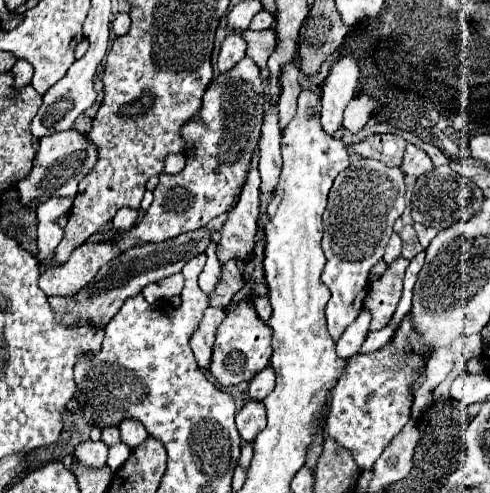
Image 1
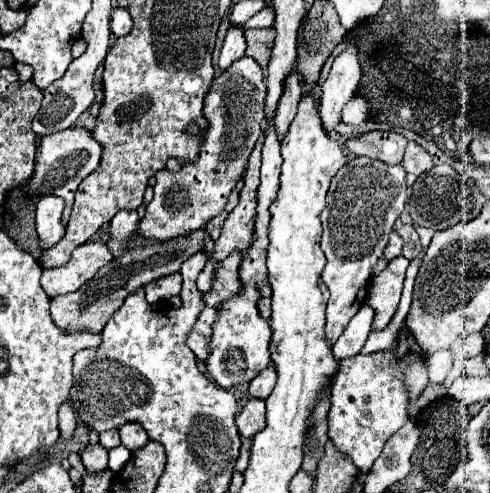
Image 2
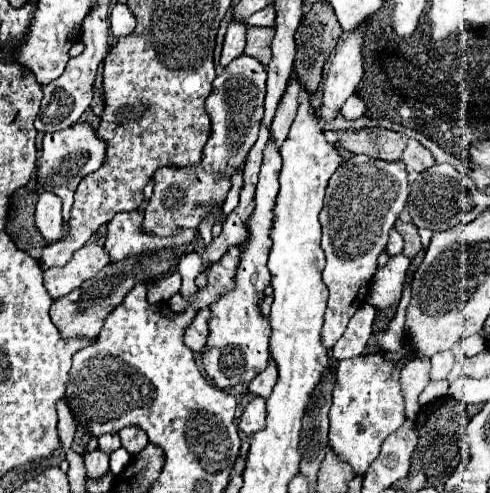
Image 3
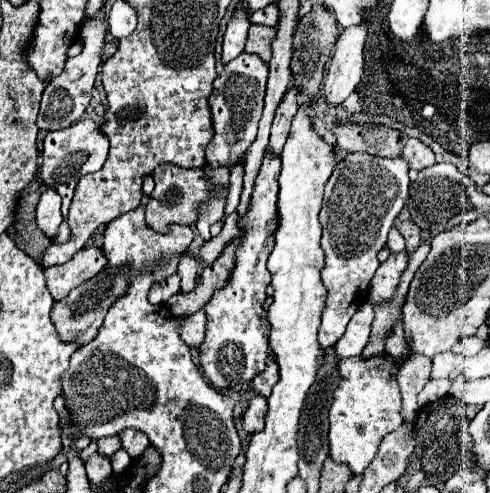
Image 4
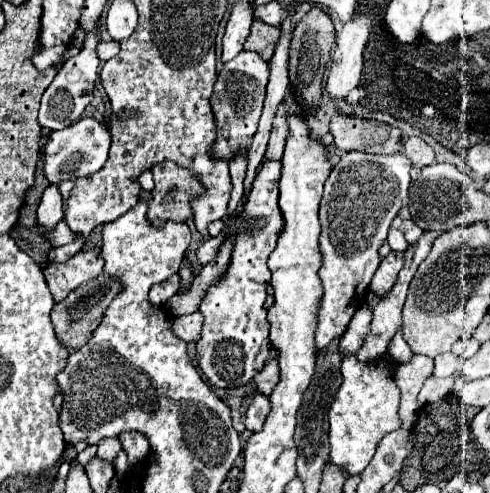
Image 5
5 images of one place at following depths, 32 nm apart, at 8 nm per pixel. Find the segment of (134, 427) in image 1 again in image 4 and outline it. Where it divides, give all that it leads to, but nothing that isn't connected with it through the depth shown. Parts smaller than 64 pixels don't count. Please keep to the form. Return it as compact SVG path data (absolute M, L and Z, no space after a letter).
M122 430L118 436L122 442L122 448L130 454L132 462L136 462L138 456L142 456L144 450L148 450L148 446L150 446L144 432L138 432L138 430Z

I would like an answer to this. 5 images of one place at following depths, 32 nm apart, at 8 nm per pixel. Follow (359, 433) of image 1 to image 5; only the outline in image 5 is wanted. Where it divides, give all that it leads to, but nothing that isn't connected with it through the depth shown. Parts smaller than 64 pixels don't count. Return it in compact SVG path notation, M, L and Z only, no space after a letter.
M348 356L344 358L340 372L344 376L344 382L328 410L329 459L350 474L362 474L362 470L370 464L376 446L384 438L384 434L400 428L400 390L394 384L392 372L386 368L384 360L360 364L356 356Z

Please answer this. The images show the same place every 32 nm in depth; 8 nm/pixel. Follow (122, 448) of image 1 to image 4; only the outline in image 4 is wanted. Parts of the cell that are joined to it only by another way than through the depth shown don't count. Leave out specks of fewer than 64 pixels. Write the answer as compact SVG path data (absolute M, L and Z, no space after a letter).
M120 448L120 452L116 452L112 458L112 470L114 474L124 474L128 468L130 468L130 456Z

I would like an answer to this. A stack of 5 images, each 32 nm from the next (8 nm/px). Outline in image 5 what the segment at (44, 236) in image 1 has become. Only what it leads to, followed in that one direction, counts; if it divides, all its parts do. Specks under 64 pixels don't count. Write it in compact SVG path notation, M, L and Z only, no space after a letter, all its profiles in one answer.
M50 184L44 194L42 200L38 204L38 224L52 228L54 224L58 224L62 220L64 212L62 212L62 196L60 190L56 188L56 184Z

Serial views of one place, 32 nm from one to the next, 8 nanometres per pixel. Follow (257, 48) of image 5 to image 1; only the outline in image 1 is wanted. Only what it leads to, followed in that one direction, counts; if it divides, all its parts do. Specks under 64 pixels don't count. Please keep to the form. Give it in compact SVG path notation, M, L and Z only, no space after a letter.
M268 28L268 30L244 30L242 32L246 44L248 44L248 50L246 50L246 56L250 56L258 66L260 70L266 70L266 62L268 62L268 56L272 54L274 46L276 46L276 30L274 28Z

